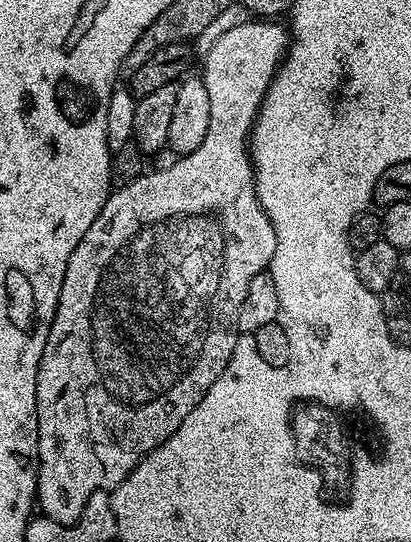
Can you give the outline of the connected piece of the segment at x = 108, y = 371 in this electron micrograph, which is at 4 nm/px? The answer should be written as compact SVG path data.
M248 21L230 29L223 37L215 41L209 51L204 52L205 68L199 71L199 78L207 85L207 97L211 100L211 125L207 125L207 137L203 137L203 145L189 155L180 156L170 167L161 167L158 171L149 171L138 179L130 181L110 194L109 200L103 205L99 217L83 233L79 245L71 253L71 261L67 261L67 273L63 273L63 289L59 289L59 305L55 309L53 324L47 337L47 345L43 349L43 357L37 374L37 440L39 441L39 457L37 458L37 497L36 502L43 510L44 518L53 519L56 523L75 523L81 518L83 509L96 491L109 491L118 487L124 479L137 468L142 459L147 458L153 450L179 425L183 425L183 417L203 401L207 389L219 381L219 373L227 369L227 361L231 361L231 353L235 353L235 341L239 334L237 318L239 305L243 305L243 297L247 297L247 289L251 280L268 268L273 259L277 238L275 229L263 209L253 184L253 161L249 158L249 135L253 132L253 124L261 111L261 102L277 75L277 69L285 58L291 35L277 21Z

